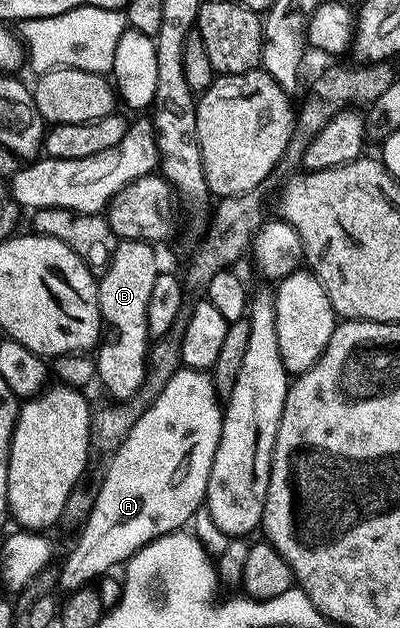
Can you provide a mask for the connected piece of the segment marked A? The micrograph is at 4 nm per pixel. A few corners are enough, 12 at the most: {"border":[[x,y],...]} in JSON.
{"border":[[181,368],[109,462],[74,595],[208,501],[224,408]]}

